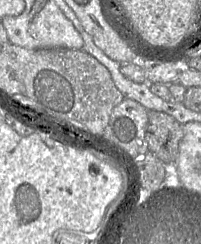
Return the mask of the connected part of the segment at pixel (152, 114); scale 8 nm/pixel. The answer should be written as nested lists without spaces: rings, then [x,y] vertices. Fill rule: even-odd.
[[[148,111],[146,140],[148,151],[163,163],[175,162],[179,143],[183,137],[183,125],[171,115],[160,111]]]

